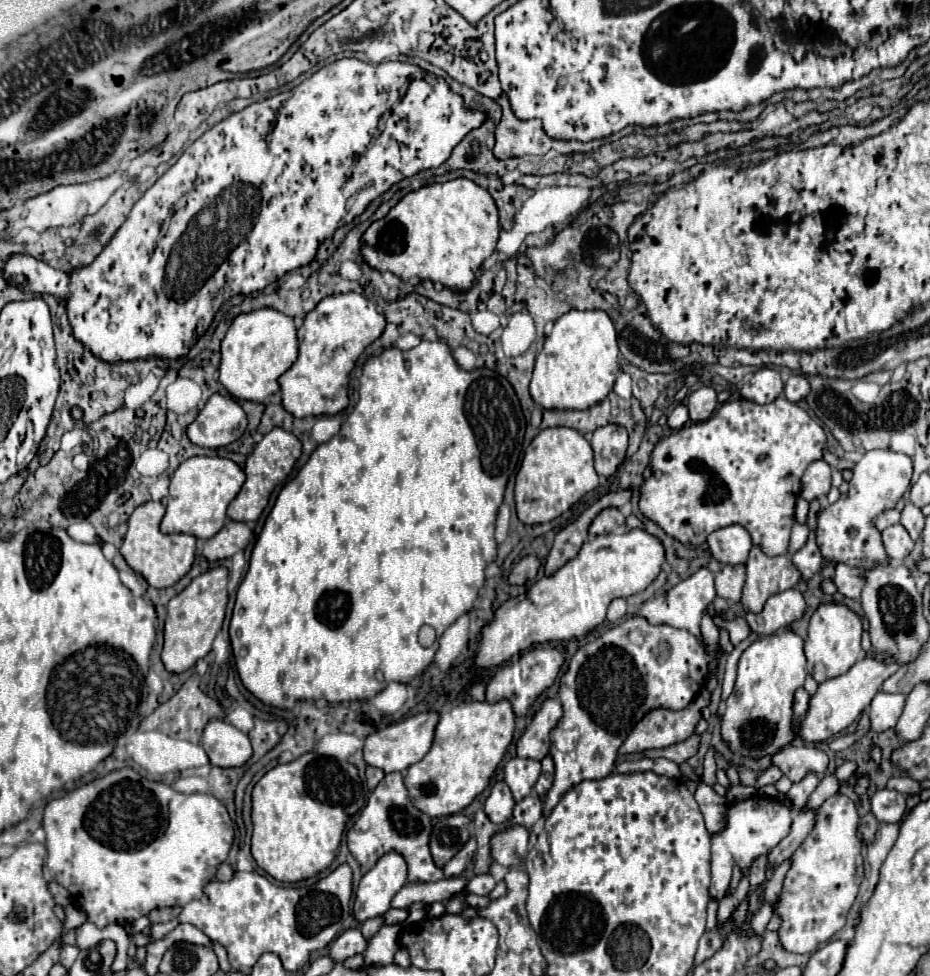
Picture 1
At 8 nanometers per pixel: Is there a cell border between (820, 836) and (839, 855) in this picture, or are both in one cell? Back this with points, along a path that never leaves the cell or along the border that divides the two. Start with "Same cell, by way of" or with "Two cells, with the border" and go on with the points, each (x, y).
Same cell, by way of (833, 842)

